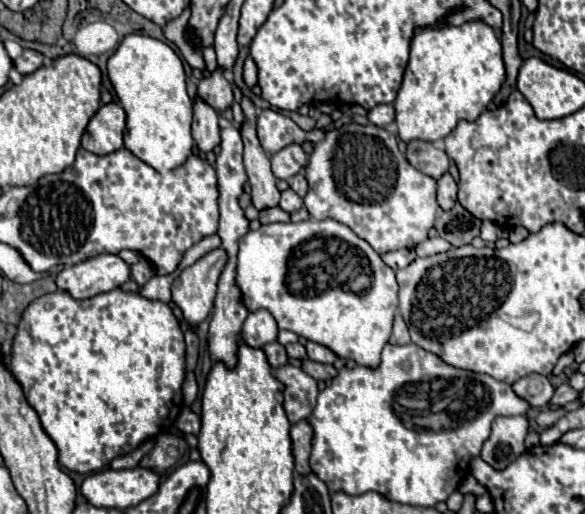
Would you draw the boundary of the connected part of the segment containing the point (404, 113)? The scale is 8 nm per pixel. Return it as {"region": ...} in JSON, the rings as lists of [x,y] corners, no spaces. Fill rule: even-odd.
{"region":[[[442,17],[440,27],[416,27],[410,41],[410,59],[402,87],[394,101],[396,125],[402,141],[444,139],[458,121],[474,121],[494,99],[506,79],[500,39],[486,21],[474,19],[464,25],[448,25]]]}

